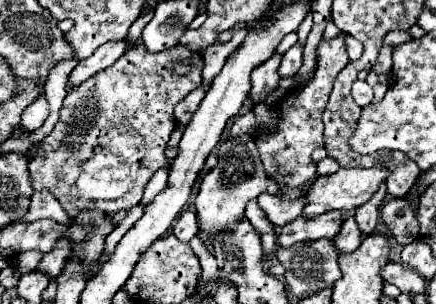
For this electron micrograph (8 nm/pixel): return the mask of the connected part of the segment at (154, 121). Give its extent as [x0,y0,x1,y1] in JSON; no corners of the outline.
[29,42,203,218]

